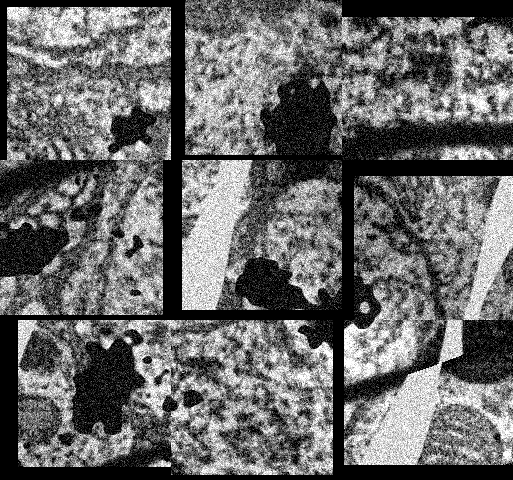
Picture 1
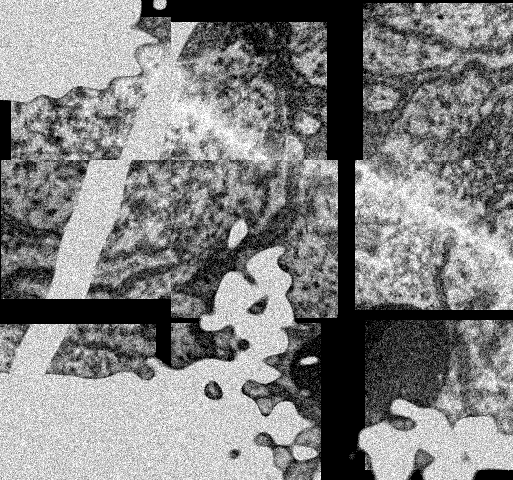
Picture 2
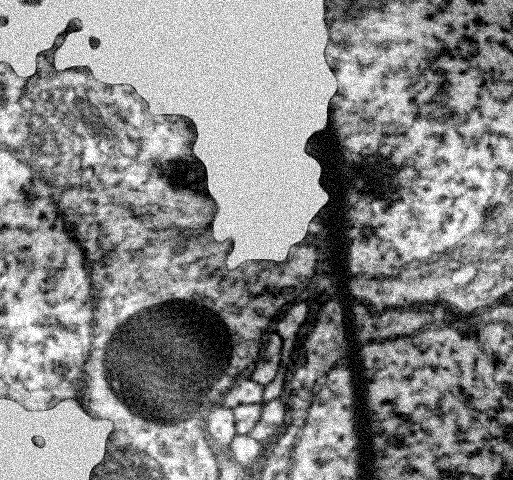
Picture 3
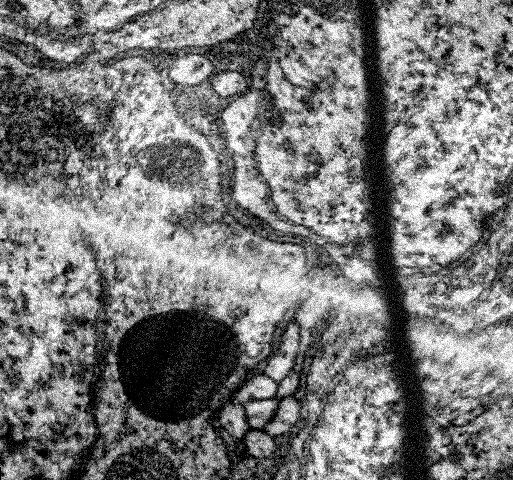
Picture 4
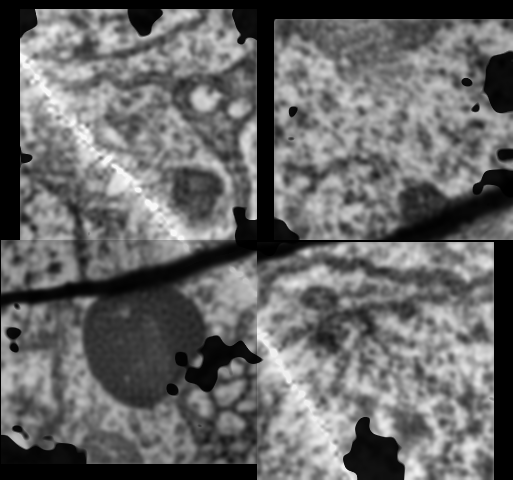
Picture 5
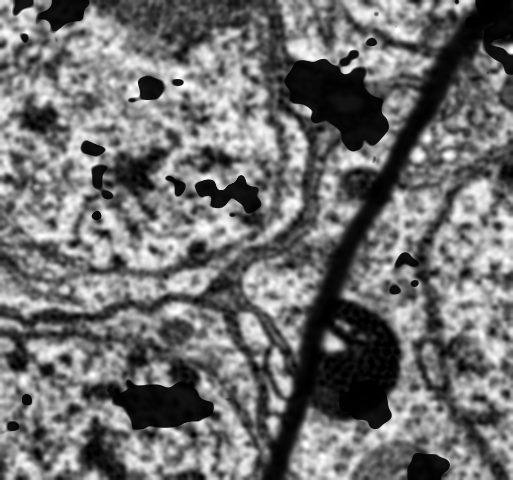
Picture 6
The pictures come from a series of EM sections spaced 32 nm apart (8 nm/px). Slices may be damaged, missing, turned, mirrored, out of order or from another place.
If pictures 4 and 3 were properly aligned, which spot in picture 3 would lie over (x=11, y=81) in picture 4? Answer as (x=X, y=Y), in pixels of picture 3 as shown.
(x=36, y=80)

